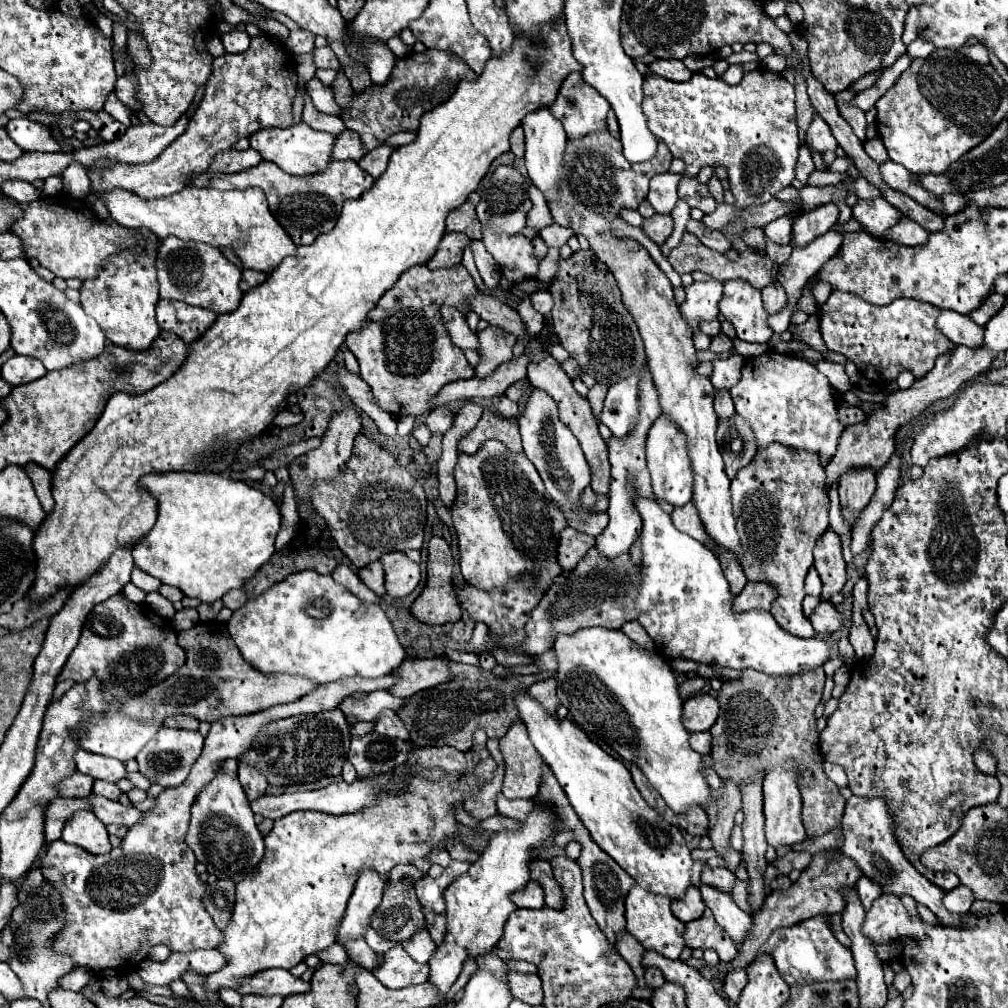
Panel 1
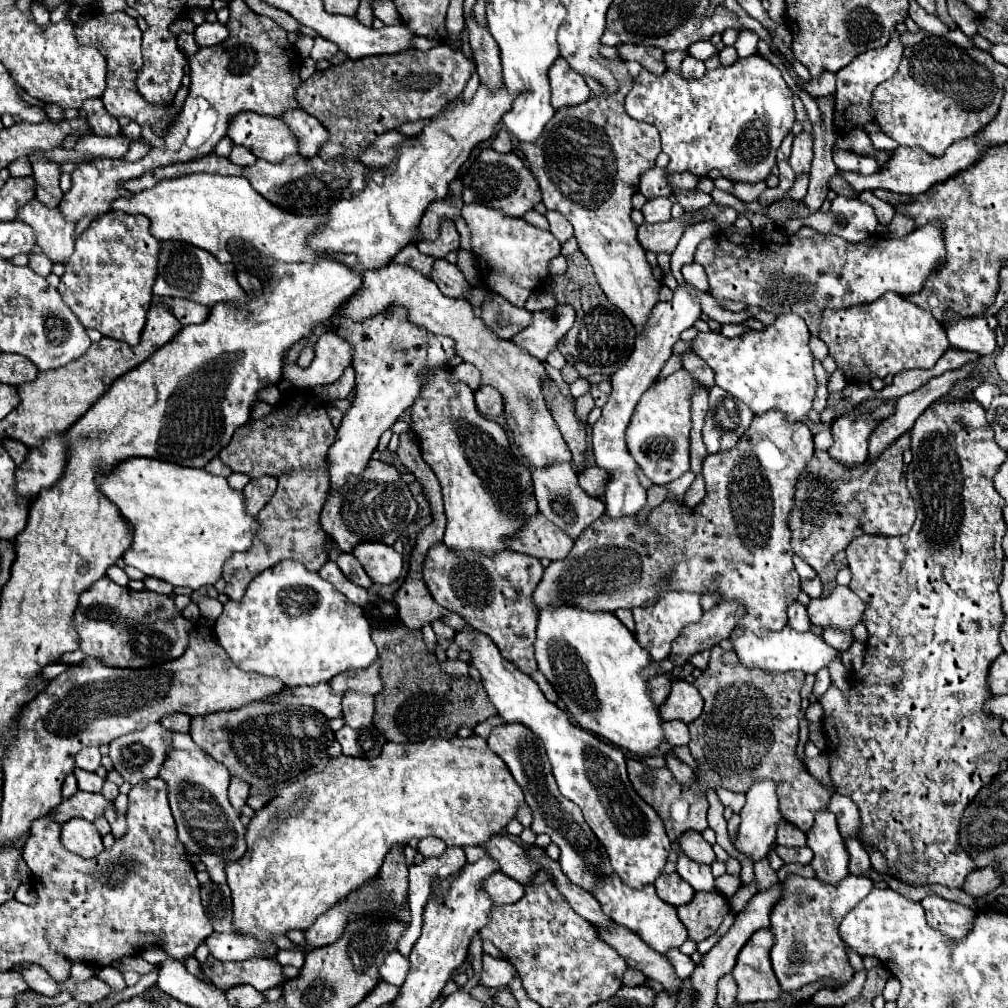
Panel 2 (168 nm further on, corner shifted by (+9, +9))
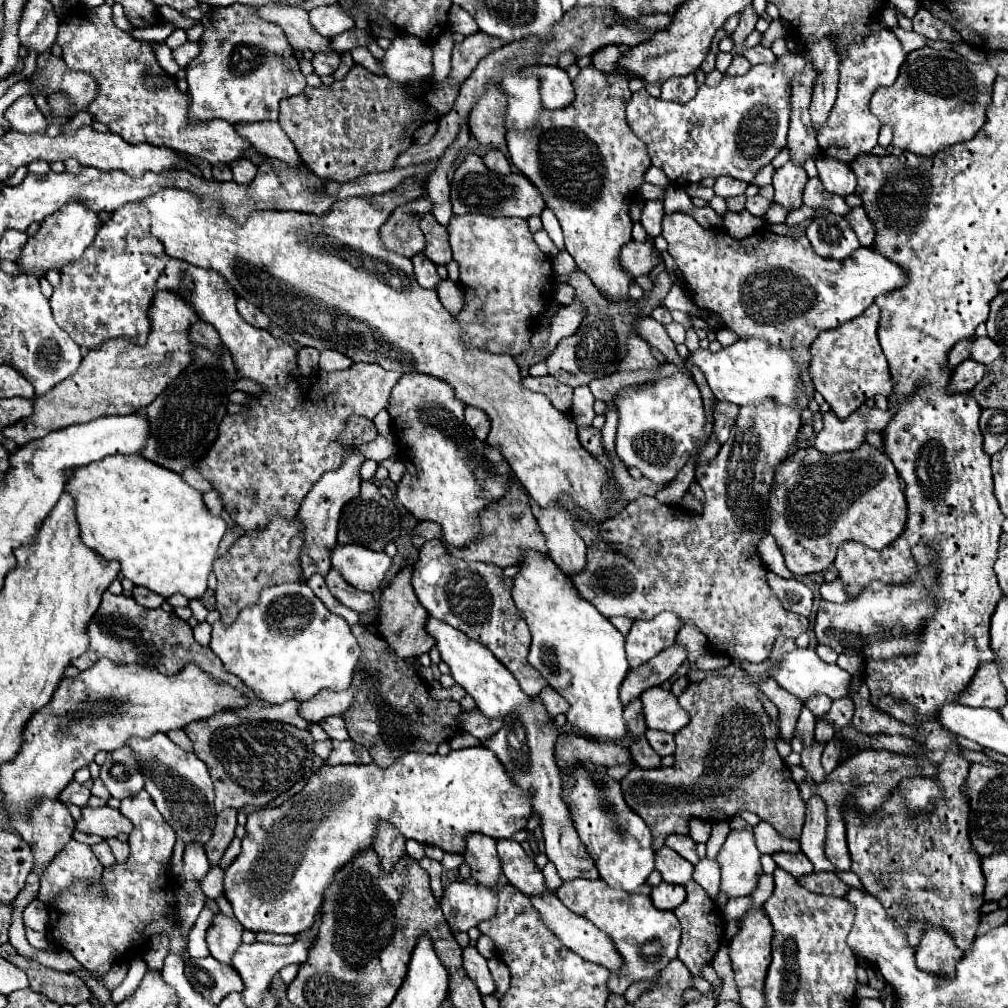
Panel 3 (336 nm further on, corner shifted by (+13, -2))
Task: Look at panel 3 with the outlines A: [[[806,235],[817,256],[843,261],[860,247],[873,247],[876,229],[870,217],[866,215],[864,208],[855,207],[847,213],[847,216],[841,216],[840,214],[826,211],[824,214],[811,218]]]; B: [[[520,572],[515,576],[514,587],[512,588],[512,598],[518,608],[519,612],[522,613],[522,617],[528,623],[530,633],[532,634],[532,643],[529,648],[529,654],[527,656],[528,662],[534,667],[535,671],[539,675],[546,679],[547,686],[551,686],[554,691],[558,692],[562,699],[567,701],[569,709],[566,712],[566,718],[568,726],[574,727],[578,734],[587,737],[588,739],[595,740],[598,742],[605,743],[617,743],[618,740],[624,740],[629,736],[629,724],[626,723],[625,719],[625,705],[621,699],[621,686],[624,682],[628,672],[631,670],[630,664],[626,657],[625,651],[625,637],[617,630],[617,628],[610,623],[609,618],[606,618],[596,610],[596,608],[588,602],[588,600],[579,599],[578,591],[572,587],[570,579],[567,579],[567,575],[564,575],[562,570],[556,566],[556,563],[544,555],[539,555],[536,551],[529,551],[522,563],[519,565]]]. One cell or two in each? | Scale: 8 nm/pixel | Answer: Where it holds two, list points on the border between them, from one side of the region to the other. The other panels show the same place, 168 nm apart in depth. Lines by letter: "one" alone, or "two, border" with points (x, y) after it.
A: two, border (845, 216), (853, 231), (861, 246)
B: one

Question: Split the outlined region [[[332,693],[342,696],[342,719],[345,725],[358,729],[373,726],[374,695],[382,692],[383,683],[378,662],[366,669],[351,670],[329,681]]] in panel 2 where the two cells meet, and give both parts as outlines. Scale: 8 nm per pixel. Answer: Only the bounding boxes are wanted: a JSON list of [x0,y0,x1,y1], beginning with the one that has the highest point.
[[329,662,383,695],[342,692,374,729]]

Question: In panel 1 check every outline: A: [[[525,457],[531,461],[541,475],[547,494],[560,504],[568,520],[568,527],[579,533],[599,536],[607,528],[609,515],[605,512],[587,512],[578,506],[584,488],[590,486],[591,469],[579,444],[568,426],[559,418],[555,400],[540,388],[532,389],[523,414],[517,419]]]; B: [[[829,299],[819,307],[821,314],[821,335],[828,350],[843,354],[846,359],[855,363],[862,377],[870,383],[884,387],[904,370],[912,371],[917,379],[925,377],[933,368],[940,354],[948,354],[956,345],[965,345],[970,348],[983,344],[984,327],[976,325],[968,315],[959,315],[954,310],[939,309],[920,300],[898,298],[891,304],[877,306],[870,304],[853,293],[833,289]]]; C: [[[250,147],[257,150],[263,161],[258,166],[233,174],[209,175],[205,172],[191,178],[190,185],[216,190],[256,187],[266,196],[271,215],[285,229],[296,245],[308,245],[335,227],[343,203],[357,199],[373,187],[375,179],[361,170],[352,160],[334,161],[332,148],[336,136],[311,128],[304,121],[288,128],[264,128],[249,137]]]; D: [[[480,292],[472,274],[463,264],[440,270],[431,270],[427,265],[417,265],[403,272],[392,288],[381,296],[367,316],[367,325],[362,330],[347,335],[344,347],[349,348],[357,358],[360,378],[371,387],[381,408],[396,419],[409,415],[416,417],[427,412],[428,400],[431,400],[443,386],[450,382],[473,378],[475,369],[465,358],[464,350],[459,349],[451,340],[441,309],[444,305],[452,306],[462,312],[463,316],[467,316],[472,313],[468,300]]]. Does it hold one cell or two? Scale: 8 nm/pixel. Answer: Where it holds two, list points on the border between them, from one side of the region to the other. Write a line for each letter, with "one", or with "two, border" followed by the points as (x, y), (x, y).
A: one
B: two, border (940, 309), (935, 318), (936, 327), (955, 345)
C: two, border (263, 160), (273, 161), (284, 171), (294, 175), (317, 173), (324, 170), (333, 160)
D: one

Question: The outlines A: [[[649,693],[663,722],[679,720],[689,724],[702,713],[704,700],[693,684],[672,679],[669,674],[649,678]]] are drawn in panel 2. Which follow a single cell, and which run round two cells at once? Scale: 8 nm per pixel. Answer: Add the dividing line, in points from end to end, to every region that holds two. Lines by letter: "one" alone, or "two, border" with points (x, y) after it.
A: two, border (672, 679), (669, 684), (668, 695), (657, 707)

